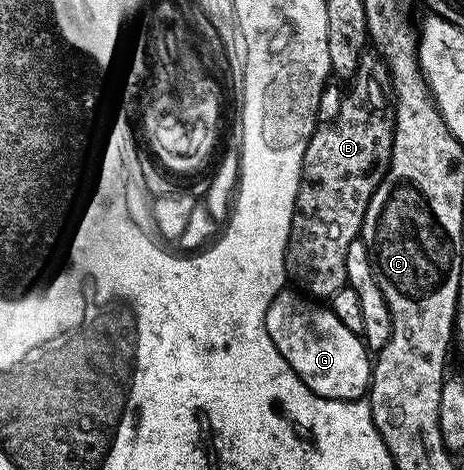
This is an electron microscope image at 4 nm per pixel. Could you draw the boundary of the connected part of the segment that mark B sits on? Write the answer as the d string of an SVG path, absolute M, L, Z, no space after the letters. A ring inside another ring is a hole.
M366 52L359 60L359 68L348 86L349 91L340 94L333 84L329 84L321 94L317 126L303 156L301 187L297 193L297 207L293 210L293 223L285 249L285 273L292 285L317 300L328 300L335 292L339 292L339 288L347 285L347 248L358 241L367 204L389 170L393 147L397 107L393 97L393 77L385 59L376 52Z

